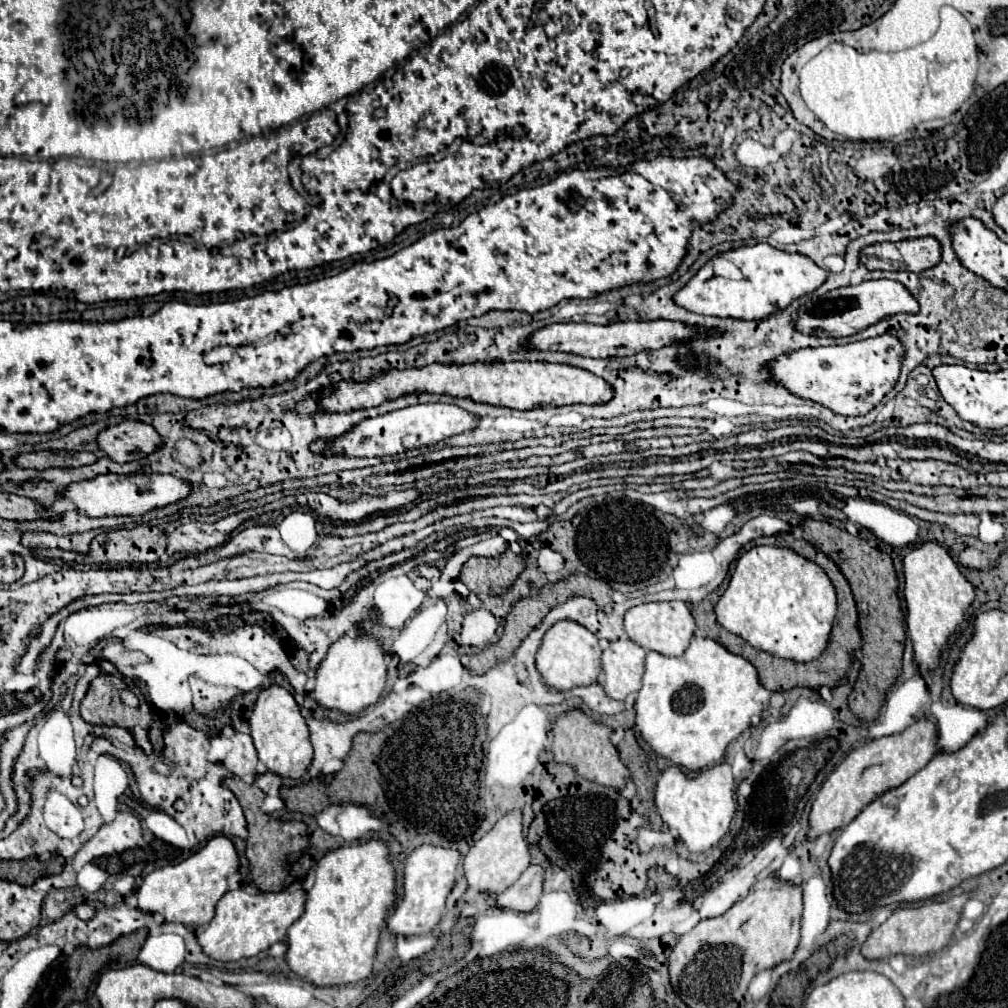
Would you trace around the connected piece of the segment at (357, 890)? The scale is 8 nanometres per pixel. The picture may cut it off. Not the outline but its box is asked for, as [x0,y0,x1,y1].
[287,839,397,985]

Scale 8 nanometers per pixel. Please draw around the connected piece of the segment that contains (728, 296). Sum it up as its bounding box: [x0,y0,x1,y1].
[673,243,827,319]

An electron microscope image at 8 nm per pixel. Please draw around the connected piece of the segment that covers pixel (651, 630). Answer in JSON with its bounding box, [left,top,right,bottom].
[625,601,695,655]

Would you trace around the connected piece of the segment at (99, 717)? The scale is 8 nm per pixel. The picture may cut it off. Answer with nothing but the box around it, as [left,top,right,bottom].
[81,673,151,729]

